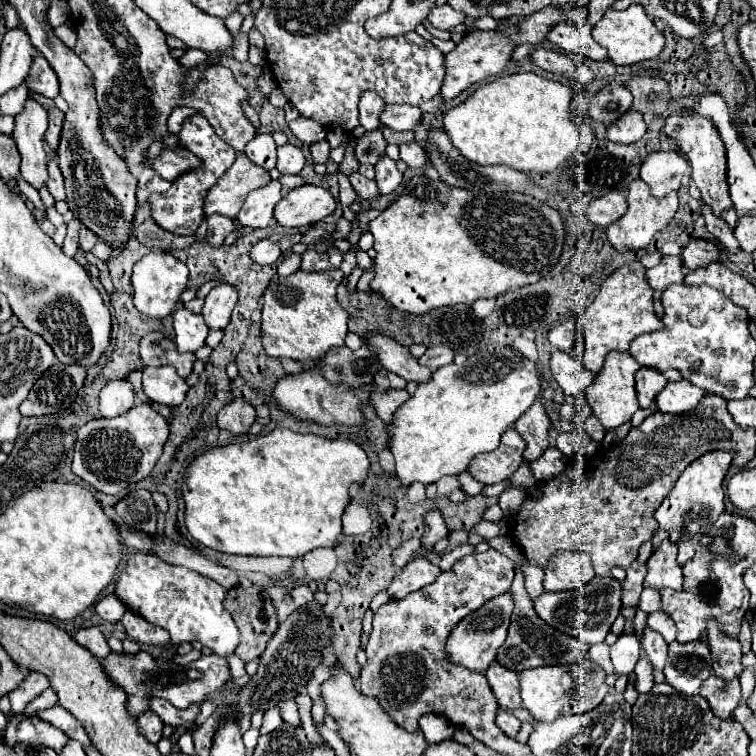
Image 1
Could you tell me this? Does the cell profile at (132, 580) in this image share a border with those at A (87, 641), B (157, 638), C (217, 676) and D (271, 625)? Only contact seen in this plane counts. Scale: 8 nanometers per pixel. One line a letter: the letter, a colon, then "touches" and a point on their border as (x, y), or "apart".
A: apart
B: touches (152, 623)
C: touches (219, 655)
D: touches (232, 620)

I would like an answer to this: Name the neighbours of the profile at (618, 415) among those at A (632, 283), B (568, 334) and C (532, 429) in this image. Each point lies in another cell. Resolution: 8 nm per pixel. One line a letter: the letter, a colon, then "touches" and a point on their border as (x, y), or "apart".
A: touches (606, 357)
B: apart
C: apart

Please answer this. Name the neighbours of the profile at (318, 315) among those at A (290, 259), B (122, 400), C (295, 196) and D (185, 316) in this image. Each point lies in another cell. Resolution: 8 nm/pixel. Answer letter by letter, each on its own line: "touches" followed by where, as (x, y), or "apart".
A: touches (290, 274)
B: apart
C: apart
D: apart

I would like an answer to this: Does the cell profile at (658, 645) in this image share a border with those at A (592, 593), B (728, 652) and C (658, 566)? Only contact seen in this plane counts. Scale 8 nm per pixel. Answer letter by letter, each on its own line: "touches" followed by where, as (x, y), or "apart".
A: apart
B: apart
C: apart

